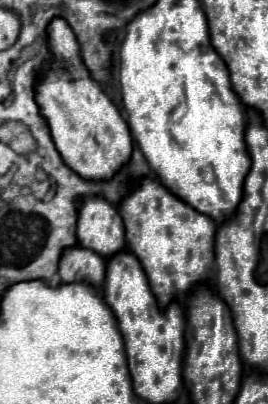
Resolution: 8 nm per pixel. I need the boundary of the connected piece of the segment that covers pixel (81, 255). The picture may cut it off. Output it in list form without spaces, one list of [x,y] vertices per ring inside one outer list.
[[[80,245],[66,247],[58,263],[58,273],[64,283],[88,281],[100,287],[104,281],[104,257]]]

